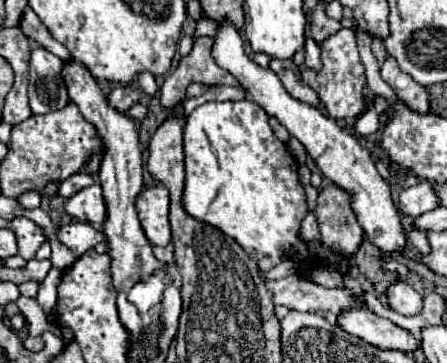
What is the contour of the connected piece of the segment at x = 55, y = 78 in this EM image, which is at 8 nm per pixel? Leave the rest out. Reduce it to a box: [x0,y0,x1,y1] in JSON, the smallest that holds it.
[30,48,70,114]

